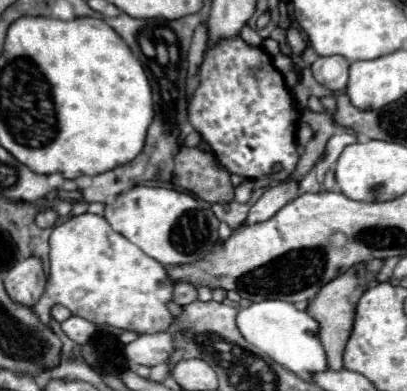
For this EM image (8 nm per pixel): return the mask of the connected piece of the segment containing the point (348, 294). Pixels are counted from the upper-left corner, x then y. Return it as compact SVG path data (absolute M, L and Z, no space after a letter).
M357 265L351 267L347 273L339 275L335 281L327 283L327 285L319 291L319 295L311 301L311 305L309 305L311 317L313 317L313 319L319 323L319 327L321 327L319 339L321 339L321 343L323 343L325 351L327 351L329 369L335 369L335 371L343 369L343 349L345 349L345 345L347 345L347 337L351 335L351 325L353 325L353 319L355 319L355 305L357 305L359 297L365 293L367 285L369 285L371 281L375 281L375 277L371 277L371 273L373 273L373 275L377 273L377 269L375 269L375 271L371 269L371 265L369 265L369 277L363 275L363 273L359 273L359 271L357 271Z

